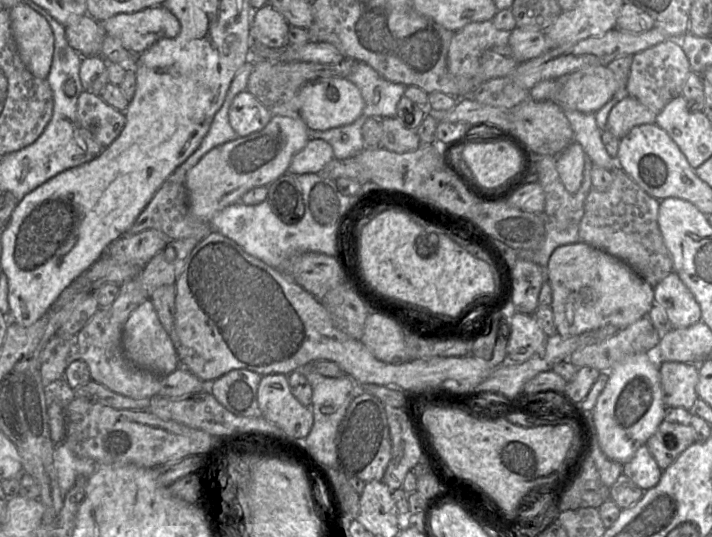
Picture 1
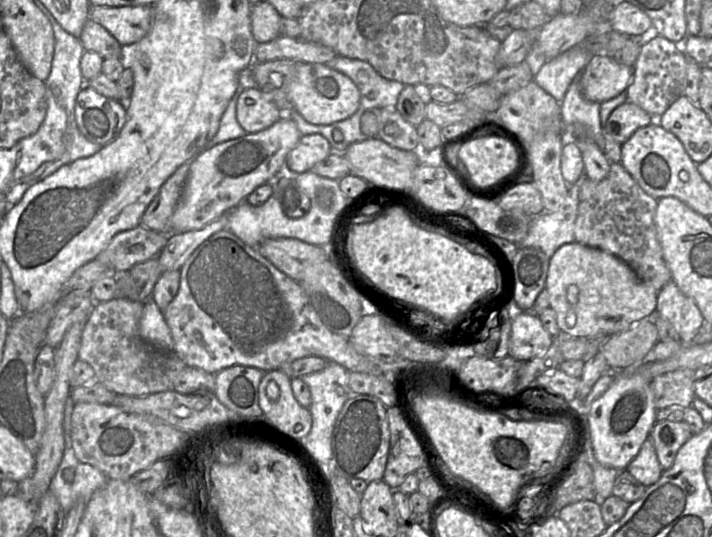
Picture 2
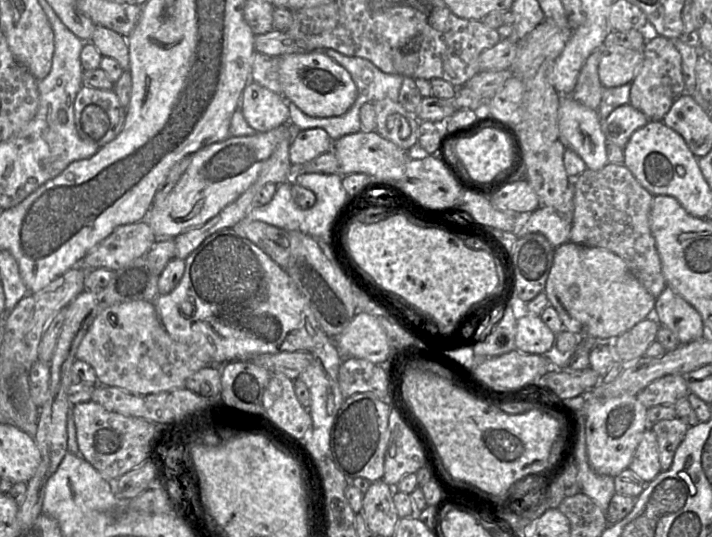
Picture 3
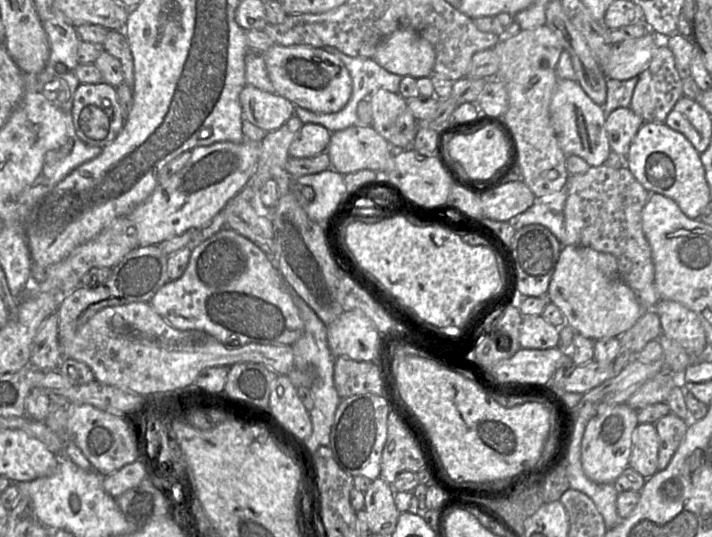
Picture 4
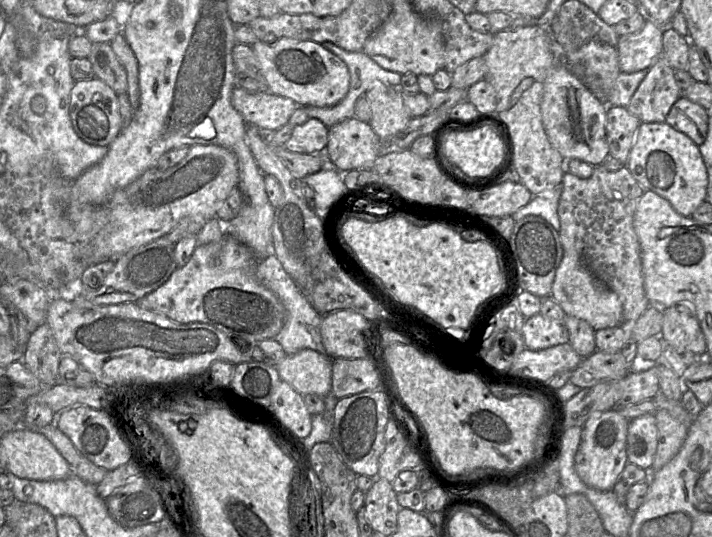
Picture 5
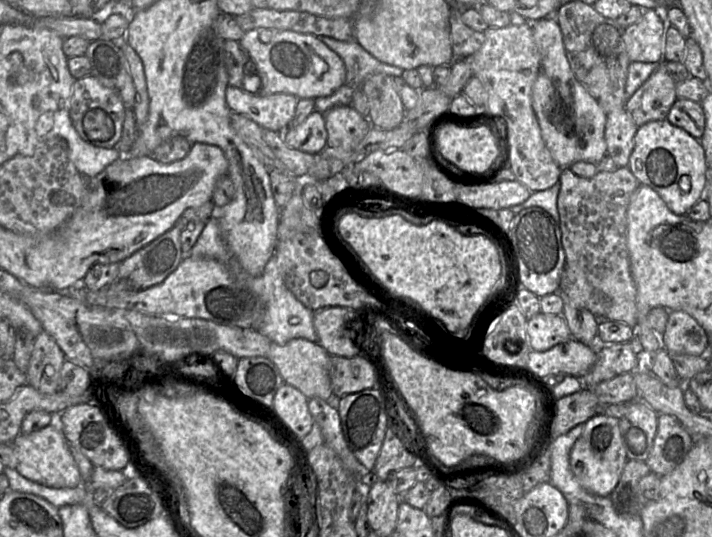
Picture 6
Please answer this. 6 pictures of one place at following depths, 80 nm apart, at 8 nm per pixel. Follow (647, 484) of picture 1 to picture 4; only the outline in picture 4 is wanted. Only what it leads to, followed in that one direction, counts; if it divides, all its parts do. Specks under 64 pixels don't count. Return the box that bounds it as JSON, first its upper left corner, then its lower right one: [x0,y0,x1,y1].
[629,424,659,478]

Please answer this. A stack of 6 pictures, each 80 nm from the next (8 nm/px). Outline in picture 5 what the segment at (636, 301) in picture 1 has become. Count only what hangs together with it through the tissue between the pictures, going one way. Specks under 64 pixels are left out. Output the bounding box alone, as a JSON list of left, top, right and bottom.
[550,254,623,332]

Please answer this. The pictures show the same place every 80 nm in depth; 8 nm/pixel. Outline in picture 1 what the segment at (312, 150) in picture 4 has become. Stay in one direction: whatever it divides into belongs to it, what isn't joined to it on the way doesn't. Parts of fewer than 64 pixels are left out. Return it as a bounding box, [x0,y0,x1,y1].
[288,139,334,175]

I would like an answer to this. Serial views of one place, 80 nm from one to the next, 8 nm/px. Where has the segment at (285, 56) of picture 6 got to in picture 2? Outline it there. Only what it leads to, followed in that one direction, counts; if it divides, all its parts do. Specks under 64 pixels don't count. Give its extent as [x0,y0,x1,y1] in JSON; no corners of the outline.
[287,62,360,125]

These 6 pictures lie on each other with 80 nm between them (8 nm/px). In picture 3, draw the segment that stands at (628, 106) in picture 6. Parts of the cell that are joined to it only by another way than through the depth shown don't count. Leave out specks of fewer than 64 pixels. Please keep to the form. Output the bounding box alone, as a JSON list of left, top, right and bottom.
[630,35,685,121]

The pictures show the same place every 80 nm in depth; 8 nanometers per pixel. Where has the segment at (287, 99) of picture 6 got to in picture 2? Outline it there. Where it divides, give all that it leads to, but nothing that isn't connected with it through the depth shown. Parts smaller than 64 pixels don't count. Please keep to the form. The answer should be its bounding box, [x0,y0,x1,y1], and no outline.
[236,85,283,133]

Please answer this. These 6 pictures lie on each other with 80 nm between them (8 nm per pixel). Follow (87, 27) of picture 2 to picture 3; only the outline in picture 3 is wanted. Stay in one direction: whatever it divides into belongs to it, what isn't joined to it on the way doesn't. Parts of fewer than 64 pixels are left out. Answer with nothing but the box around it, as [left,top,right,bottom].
[90,25,129,72]

